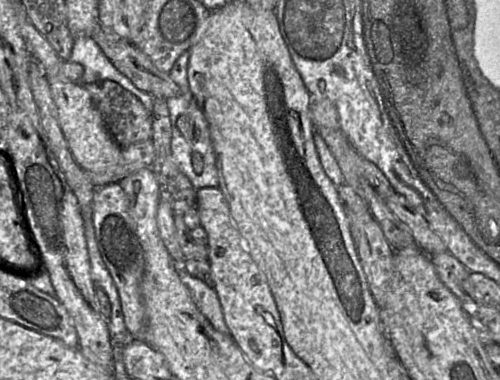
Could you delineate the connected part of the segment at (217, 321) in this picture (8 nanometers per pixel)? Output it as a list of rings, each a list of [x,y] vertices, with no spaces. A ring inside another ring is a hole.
[[[183,268],[180,269],[180,279],[189,288],[197,308],[212,326],[223,334],[230,334],[220,300],[213,287],[191,276]]]

